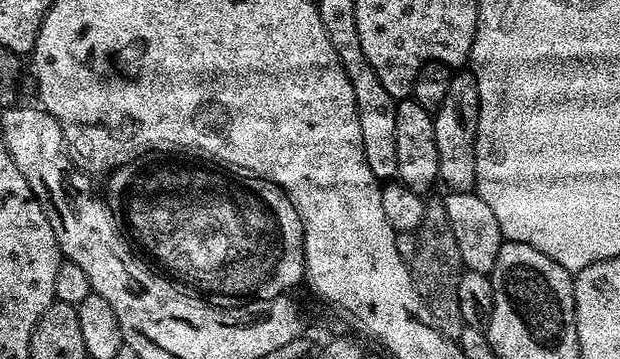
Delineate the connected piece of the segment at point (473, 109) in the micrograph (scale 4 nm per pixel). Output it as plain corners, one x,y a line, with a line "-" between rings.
471,71
454,72
451,87
443,103
433,113
435,147
439,147
439,181
451,193
472,193
476,190
475,135
479,123
479,87

